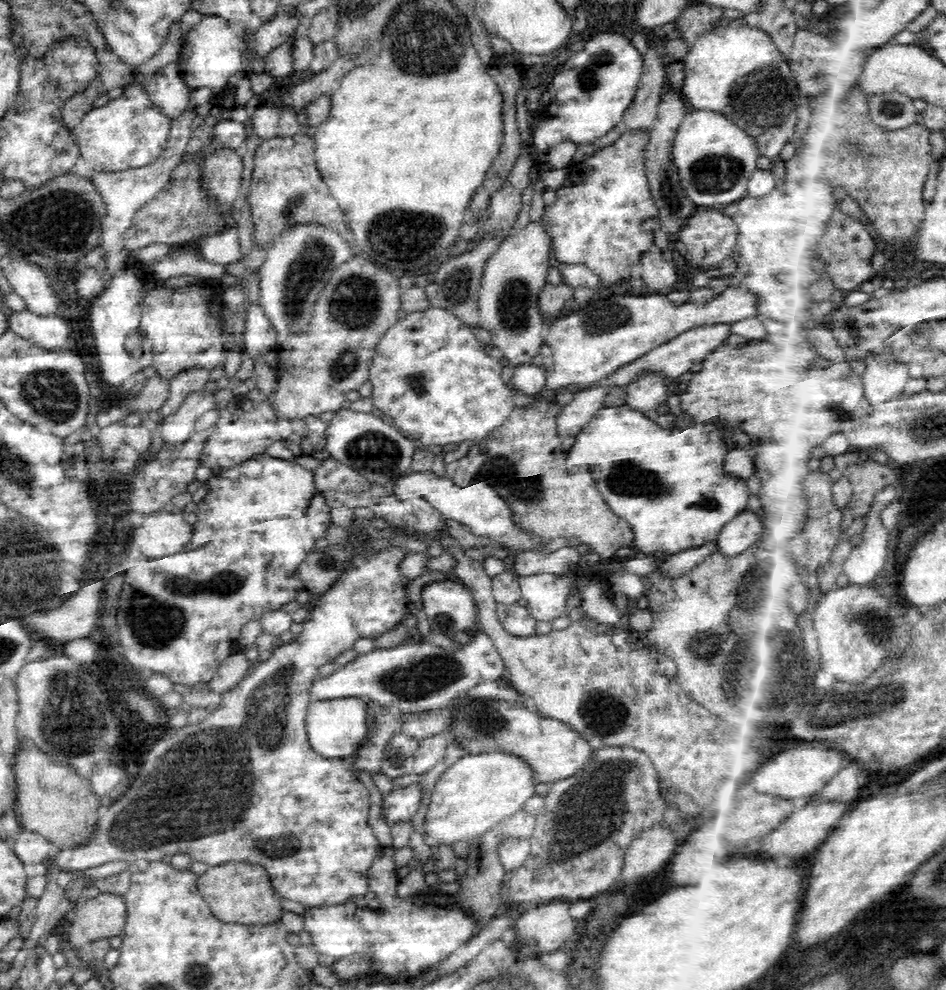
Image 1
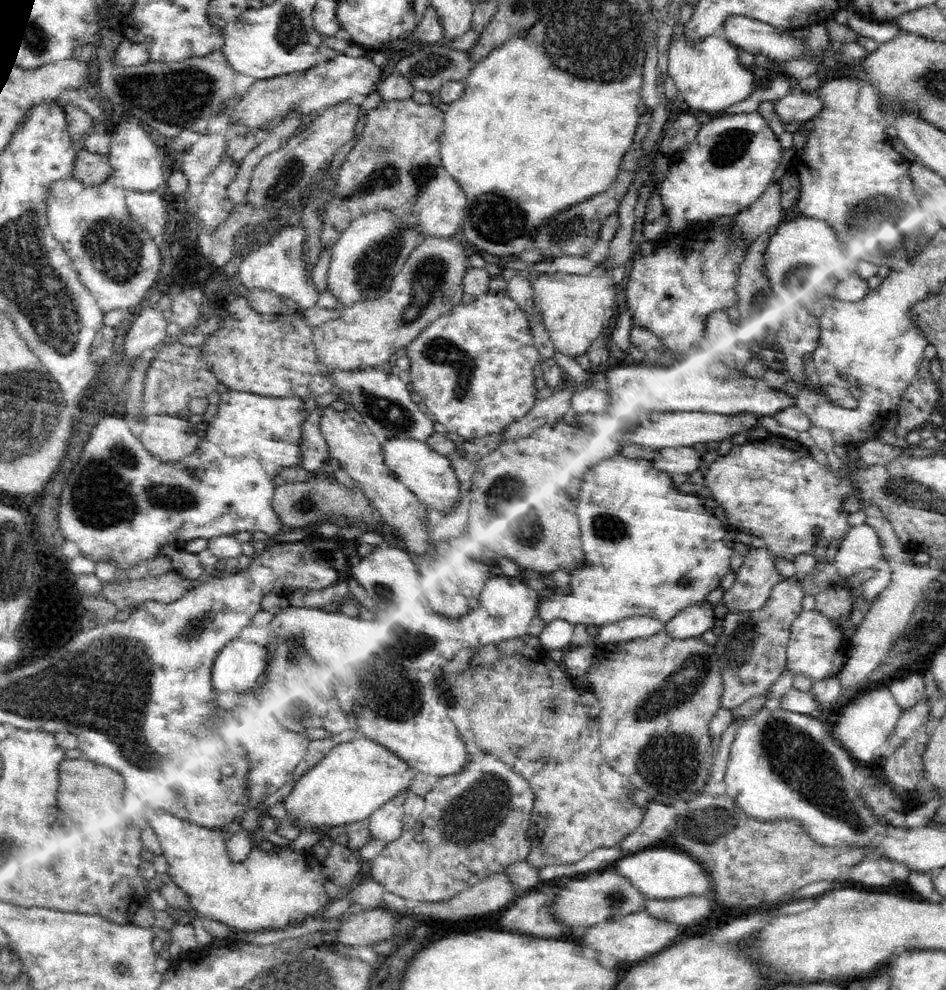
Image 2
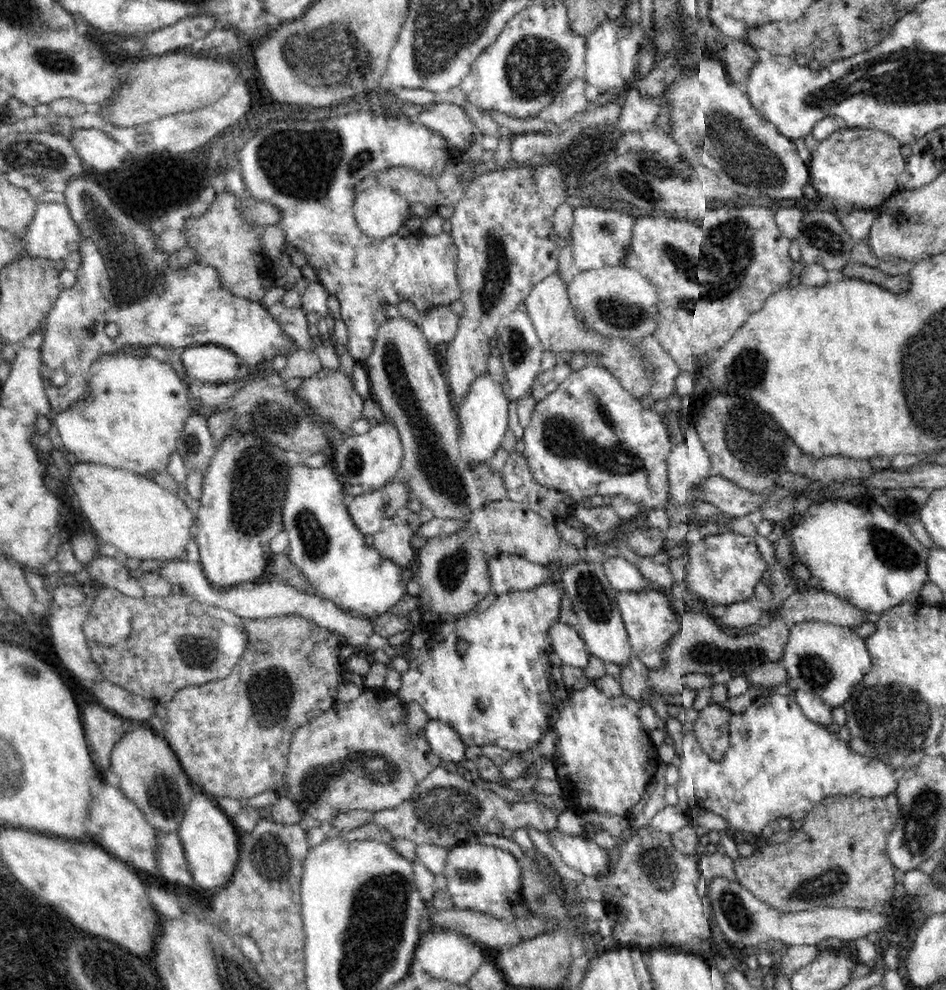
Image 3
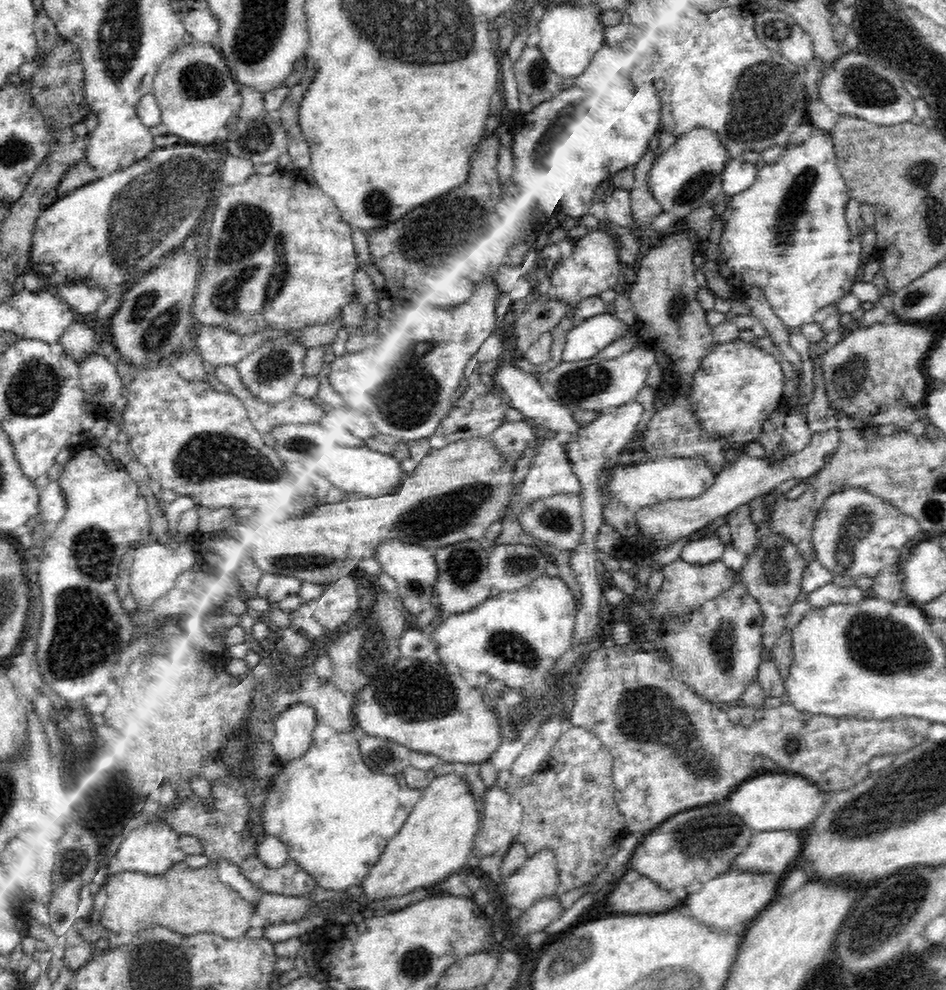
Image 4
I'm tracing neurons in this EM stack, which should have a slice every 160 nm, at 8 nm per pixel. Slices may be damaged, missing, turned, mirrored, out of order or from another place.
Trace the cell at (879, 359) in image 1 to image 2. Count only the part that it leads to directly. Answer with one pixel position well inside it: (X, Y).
(862, 547)

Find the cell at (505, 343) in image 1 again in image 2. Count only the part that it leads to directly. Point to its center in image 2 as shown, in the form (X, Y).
(576, 309)

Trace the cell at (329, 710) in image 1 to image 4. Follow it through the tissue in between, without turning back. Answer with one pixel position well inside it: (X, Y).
(294, 733)

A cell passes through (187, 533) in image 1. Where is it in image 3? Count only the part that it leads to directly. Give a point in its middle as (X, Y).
(378, 212)

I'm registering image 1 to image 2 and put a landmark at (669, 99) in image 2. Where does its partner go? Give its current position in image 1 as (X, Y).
(516, 59)

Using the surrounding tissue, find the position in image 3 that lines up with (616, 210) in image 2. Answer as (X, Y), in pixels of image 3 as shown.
(797, 483)

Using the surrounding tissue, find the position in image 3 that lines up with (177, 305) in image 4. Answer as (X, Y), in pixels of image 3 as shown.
(634, 193)

